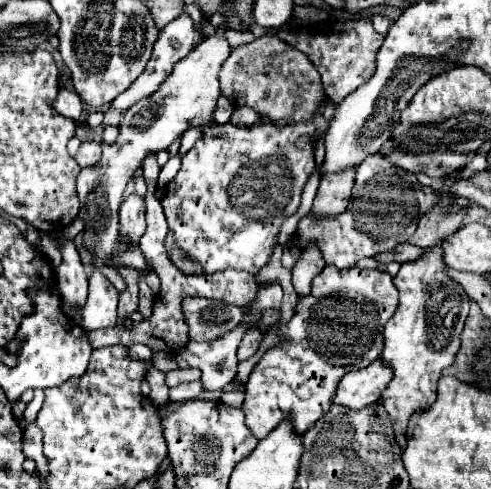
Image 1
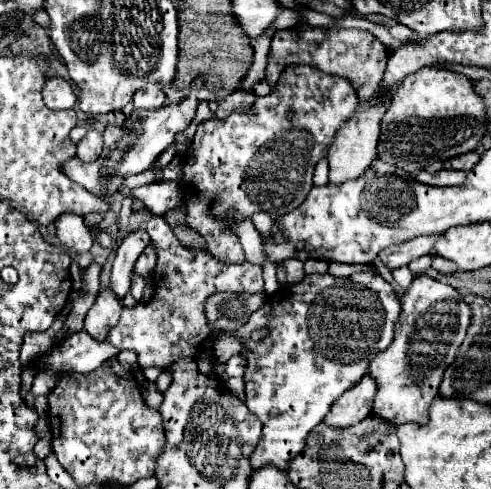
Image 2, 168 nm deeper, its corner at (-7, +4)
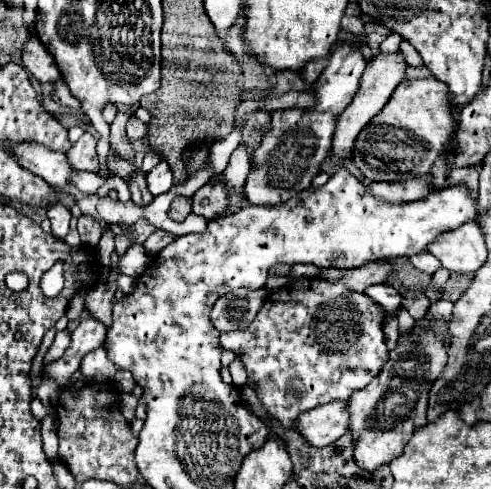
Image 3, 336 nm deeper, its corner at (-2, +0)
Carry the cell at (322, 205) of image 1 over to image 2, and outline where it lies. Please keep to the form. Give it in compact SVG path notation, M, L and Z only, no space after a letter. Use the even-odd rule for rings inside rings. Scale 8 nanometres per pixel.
M392 93L384 95L382 99L372 97L370 107L360 107L352 119L336 133L336 139L328 151L328 161L330 161L330 185L342 185L350 179L358 179L366 173L370 163L376 159L378 153L378 137L380 137L380 119L384 117L386 105L390 101Z

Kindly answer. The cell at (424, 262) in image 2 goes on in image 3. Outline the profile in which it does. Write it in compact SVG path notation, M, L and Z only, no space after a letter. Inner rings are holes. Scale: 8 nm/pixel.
M423 251L423 255L415 255L415 259L411 259L411 261L419 271L423 271L427 275L433 275L435 271L441 269L441 263L429 251Z

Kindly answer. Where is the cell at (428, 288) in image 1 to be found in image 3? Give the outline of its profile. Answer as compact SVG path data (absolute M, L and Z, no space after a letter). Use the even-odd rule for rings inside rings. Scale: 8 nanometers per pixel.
M437 301L429 307L427 319L435 331L415 331L407 337L399 337L397 349L391 351L383 371L365 387L355 391L347 401L351 437L355 441L355 463L367 473L375 473L377 467L389 465L403 451L403 445L411 439L415 429L427 423L427 395L431 383L441 375L447 363L447 323L451 321L451 301Z

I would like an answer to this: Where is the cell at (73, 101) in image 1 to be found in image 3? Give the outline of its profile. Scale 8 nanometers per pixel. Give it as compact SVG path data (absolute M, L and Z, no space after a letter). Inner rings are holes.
M31 35L31 39L25 43L21 61L25 69L33 73L39 83L55 83L55 79L59 77L59 69L55 67L55 61L51 59L47 49L39 43L35 35Z

